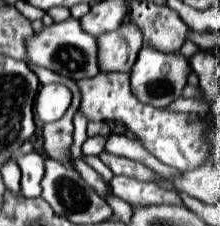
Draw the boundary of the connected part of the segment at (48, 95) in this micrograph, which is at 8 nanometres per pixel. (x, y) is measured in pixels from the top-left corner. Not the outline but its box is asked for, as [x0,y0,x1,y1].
[35,84,71,124]

